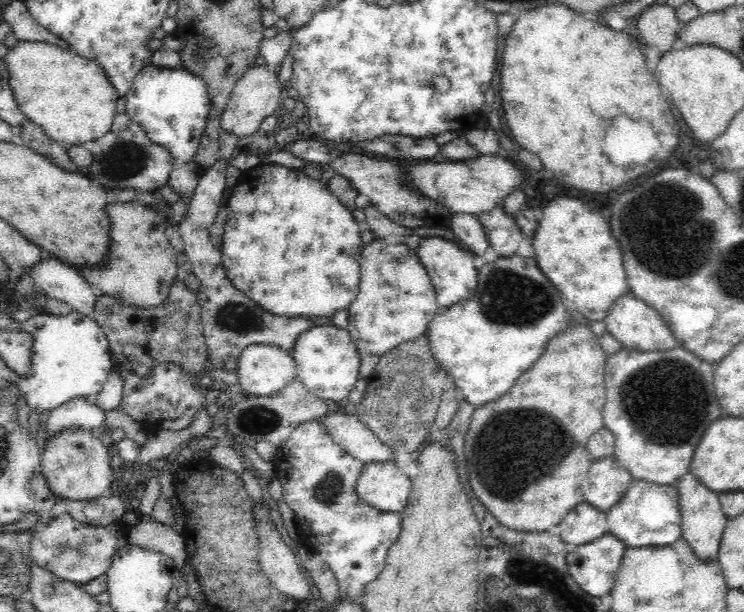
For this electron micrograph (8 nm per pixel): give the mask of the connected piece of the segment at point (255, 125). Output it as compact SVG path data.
M267 65L250 68L240 81L235 82L225 111L221 114L221 128L239 137L250 136L261 128L265 118L283 111L284 98L285 89L279 82L279 75L274 68Z

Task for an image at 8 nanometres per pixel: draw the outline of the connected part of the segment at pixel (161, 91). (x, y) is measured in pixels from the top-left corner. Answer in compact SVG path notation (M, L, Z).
M150 64L134 78L132 88L125 94L127 115L142 127L142 130L148 136L152 143L166 149L172 157L172 165L170 174L168 174L168 184L172 191L178 195L176 202L185 209L184 215L188 212L189 202L192 200L196 187L198 186L200 177L204 170L195 160L194 155L197 154L206 125L208 115L211 109L211 98L207 91L207 83L200 76L195 76L184 69L170 69L159 65Z

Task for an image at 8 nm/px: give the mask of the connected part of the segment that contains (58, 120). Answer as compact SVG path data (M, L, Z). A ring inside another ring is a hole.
M16 40L4 56L10 90L28 120L36 122L56 142L91 145L110 130L117 92L98 64L50 43ZM68 60L68 62L62 62Z

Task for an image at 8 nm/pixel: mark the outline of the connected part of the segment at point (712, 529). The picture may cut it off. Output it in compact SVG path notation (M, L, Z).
M690 472L682 476L675 486L681 513L681 536L700 560L717 560L718 548L724 528L726 528L726 518L728 518L721 509L718 493L710 490Z

